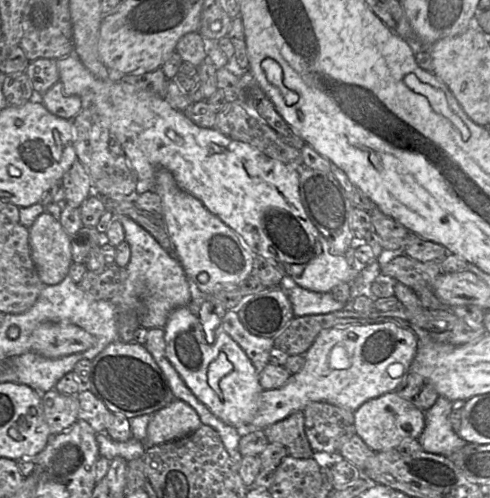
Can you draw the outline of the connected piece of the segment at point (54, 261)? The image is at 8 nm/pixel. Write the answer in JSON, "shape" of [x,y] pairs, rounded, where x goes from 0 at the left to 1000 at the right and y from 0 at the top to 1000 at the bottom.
{"shape":[[[90,426],[59,458],[65,522],[82,562],[114,572],[141,550],[147,530],[145,474],[120,442]]]}

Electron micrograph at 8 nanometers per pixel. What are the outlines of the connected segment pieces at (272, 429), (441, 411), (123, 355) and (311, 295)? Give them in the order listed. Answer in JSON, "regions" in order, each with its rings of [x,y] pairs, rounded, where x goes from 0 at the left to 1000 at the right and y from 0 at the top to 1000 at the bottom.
{"regions":[[[[606,825],[539,861],[549,890],[578,894],[590,916],[629,922],[639,914],[639,904],[622,871],[620,831]]],[[[896,795],[884,815],[865,827],[867,857],[851,882],[863,906],[916,918],[953,892],[920,857],[916,835],[922,823],[924,807],[904,795]]],[[[245,681],[224,689],[188,723],[184,761],[167,781],[184,783],[231,831],[259,839],[312,833],[357,803],[335,749],[296,695]]],[[[610,572],[586,580],[584,588],[596,610],[602,637],[667,631],[698,622],[710,612],[684,602],[673,586],[641,586]]]]}

